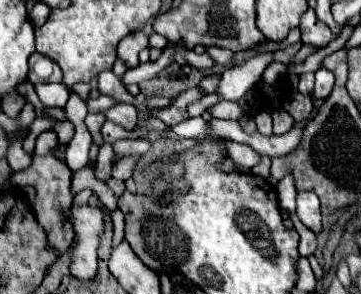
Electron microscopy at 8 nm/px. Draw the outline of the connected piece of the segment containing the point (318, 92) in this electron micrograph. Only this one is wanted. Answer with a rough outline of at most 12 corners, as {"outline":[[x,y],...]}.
{"outline":[[320,68],[316,72],[312,96],[328,98],[334,86],[332,72]]}

